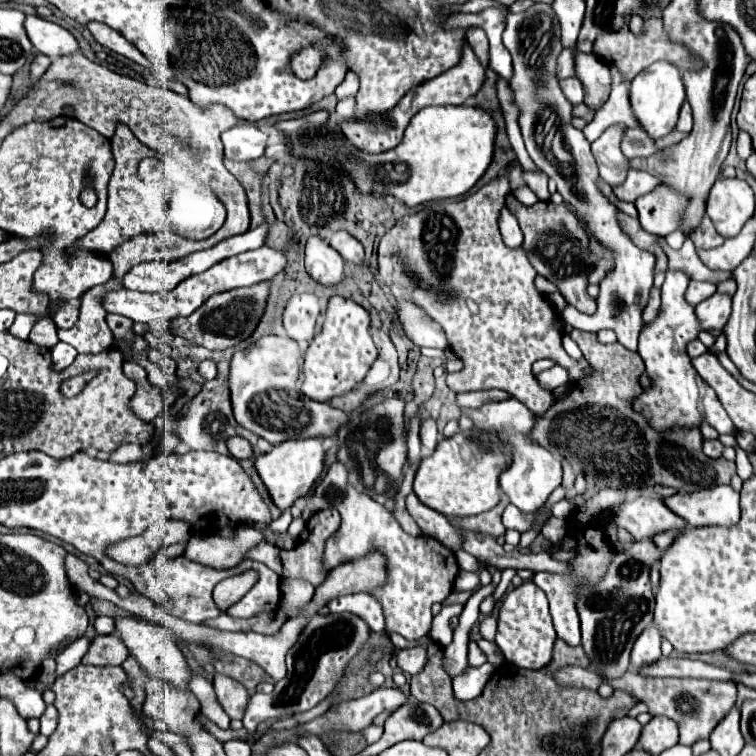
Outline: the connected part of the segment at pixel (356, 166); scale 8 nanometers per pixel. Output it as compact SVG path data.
M429 106L419 110L419 114L411 120L411 124L405 130L403 142L383 154L365 154L351 146L343 134L335 132L337 126L329 120L327 112L313 112L303 118L295 120L283 120L277 122L277 128L283 130L293 146L295 154L303 154L309 158L319 158L321 162L329 162L335 170L343 170L357 182L361 192L377 192L377 194L391 194L403 200L409 208L429 202L429 200L441 200L441 198L457 198L469 192L475 182L485 174L493 160L495 152L495 136L497 136L497 122L493 120L491 112L483 110L481 106Z

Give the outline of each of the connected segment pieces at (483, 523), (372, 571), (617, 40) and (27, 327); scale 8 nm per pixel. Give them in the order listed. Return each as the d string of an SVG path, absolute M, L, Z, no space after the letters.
M503 496L501 502L493 510L477 514L477 516L471 516L471 518L461 518L461 520L453 518L451 522L461 522L461 526L473 526L473 530L485 530L487 534L499 536L499 534L505 532L505 526L501 524L501 514L503 514L507 504L509 504L509 498Z
M369 552L357 560L345 562L329 572L329 578L315 590L311 604L307 606L307 616L313 616L327 600L343 594L357 594L377 590L387 580L387 560L381 552Z
M649 18L649 20L645 20L645 30L643 30L641 36L635 36L635 34L625 26L623 30L619 30L619 32L615 32L615 34L605 34L605 36L597 38L595 54L597 54L599 60L617 66L627 80L633 80L641 70L645 70L647 66L651 66L651 64L657 62L657 60L673 62L673 64L679 66L681 70L685 70L685 66L691 66L689 52L687 52L683 46L673 44L673 42L669 42L669 38L665 38L665 30L663 30L663 26L661 26L661 18Z
M17 314L13 326L9 328L9 332L15 336L15 338L21 338L21 340L27 340L29 332L31 332L31 326L33 326L33 316L31 314Z

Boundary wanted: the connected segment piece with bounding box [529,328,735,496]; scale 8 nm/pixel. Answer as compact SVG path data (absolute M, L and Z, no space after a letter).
M573 328L569 336L577 342L581 348L585 360L589 362L591 370L583 378L575 380L567 388L567 396L557 398L555 404L549 406L547 414L537 414L535 416L535 426L531 430L531 440L537 442L539 446L547 448L555 458L565 458L573 464L577 458L579 470L593 482L595 488L615 488L623 490L629 496L637 496L643 488L653 488L657 484L661 486L673 486L673 488L683 488L685 492L697 492L705 488L713 488L719 484L729 484L731 476L735 474L735 462L731 460L713 460L707 458L701 452L701 430L699 428L681 428L681 430L665 430L659 432L655 430L645 416L639 412L633 412L633 400L641 396L643 388L639 386L639 376L645 370L645 364L641 362L639 354L627 352L621 344L601 344L597 340L597 334L577 330Z

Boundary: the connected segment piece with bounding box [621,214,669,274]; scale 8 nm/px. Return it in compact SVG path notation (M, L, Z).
M621 214L621 226L625 226L625 230L629 230L629 236L633 238L635 246L639 246L641 250L647 250L651 252L655 258L657 258L657 264L655 264L655 274L659 272L665 272L667 270L667 254L663 252L663 248L659 246L659 236L655 234L649 234L641 228L639 220L633 218L633 216L627 216L627 214Z

